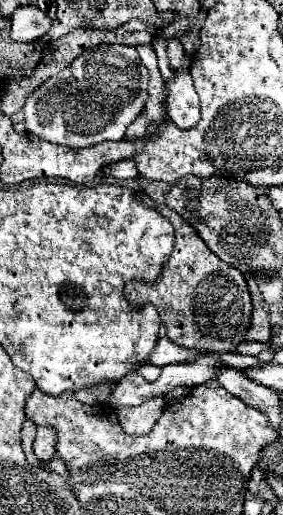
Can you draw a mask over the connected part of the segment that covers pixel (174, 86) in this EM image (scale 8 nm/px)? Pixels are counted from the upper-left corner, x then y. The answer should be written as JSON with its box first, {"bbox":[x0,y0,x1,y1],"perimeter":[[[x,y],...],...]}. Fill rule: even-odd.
{"bbox":[166,52,200,128],"perimeter":[[[186,52],[186,68],[182,68],[182,72],[174,72],[172,80],[166,82],[168,116],[180,128],[192,128],[200,120],[200,100],[194,88],[194,80],[190,76],[190,68],[188,68],[190,60],[192,56]]]}

